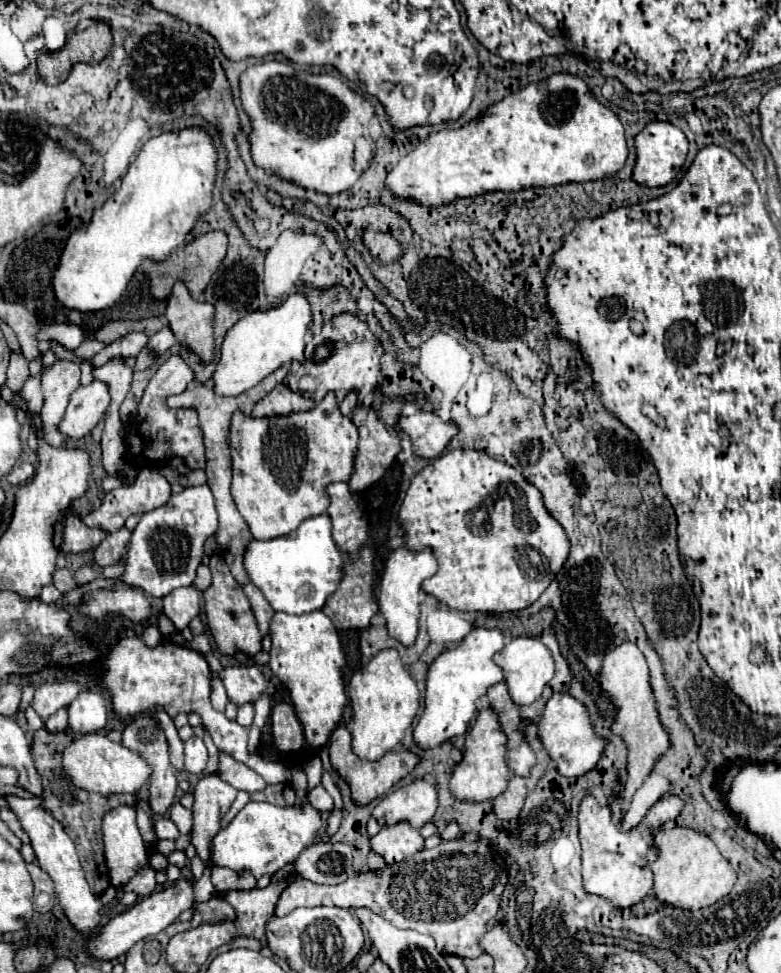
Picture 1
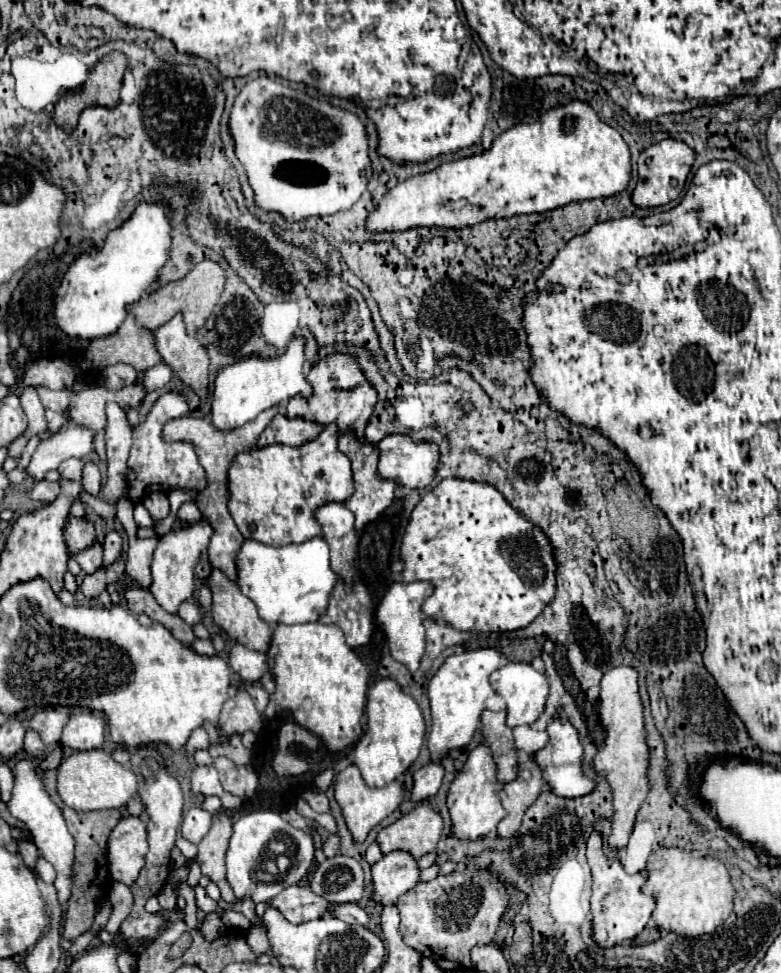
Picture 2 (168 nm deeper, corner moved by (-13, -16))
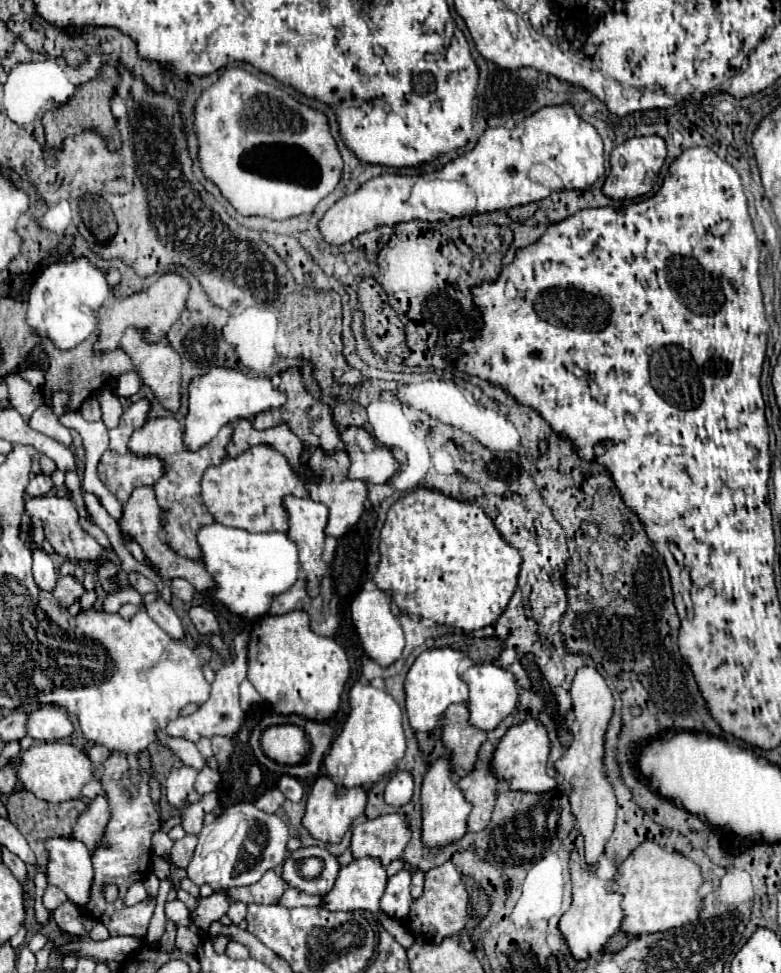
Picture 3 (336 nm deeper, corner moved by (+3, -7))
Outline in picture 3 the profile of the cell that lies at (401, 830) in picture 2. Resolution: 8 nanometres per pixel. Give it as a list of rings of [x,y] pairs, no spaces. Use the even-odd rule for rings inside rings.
[[[400,813],[380,815],[352,829],[350,851],[354,859],[372,857],[380,859],[380,863],[386,867],[394,859],[400,859],[408,839],[410,831],[404,815]]]

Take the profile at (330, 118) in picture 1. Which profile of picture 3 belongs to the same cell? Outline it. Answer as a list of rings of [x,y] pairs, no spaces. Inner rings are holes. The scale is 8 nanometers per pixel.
[[[240,67],[226,69],[214,85],[204,89],[194,105],[194,129],[198,137],[198,163],[228,203],[244,217],[260,215],[284,221],[310,213],[342,177],[342,157],[330,135],[324,113],[302,105],[278,87],[272,87]]]

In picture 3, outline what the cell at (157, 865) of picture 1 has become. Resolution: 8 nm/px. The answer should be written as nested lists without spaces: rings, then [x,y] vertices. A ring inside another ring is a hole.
[[[178,927],[178,935],[176,935],[176,947],[188,955],[196,955],[196,949],[200,947],[200,937],[196,933],[192,933],[188,927]]]

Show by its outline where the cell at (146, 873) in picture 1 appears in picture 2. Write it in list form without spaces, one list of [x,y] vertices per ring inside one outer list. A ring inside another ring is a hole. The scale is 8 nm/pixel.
[[[114,882],[112,892],[110,892],[110,902],[112,902],[114,910],[112,910],[112,916],[110,916],[108,924],[104,926],[104,930],[108,930],[110,934],[114,934],[114,932],[118,932],[118,928],[120,928],[122,920],[126,918],[126,914],[132,910],[134,898],[132,898],[132,892],[124,884]]]

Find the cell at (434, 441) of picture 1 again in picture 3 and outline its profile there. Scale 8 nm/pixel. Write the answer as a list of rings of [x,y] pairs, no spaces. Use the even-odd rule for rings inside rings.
[[[346,427],[340,433],[344,451],[350,457],[350,479],[360,479],[366,483],[386,483],[396,471],[398,463],[390,449],[378,443],[362,427]]]

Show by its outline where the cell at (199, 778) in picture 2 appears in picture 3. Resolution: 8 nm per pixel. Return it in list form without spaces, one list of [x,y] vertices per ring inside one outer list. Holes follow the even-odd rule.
[[[192,767],[172,769],[172,773],[168,775],[168,781],[166,781],[166,799],[172,807],[180,809],[182,805],[186,805],[186,797],[194,789],[192,783],[194,783],[196,775],[198,775],[198,771]]]

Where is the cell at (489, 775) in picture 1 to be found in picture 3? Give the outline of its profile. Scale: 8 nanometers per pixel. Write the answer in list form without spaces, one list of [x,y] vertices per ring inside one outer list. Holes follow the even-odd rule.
[[[440,757],[428,767],[420,789],[420,805],[422,805],[422,839],[426,847],[444,847],[448,843],[458,841],[468,831],[466,819],[472,805],[464,799],[462,791],[456,787],[448,757]]]

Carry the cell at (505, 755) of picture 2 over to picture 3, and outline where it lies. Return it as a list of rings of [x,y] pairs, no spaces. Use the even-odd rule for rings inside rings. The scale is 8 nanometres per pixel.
[[[464,703],[448,707],[442,719],[442,743],[450,751],[448,761],[452,763],[452,773],[464,777],[474,769],[486,733],[468,723],[468,709]]]

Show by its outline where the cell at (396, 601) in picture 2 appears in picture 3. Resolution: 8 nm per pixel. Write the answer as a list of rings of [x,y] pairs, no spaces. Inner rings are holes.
[[[380,589],[362,591],[352,601],[350,613],[352,613],[352,623],[356,627],[362,649],[372,661],[376,661],[380,667],[388,667],[400,659],[402,649],[404,649],[404,633],[402,633],[398,619],[394,617],[394,613],[390,609],[390,597],[384,591],[380,591]]]

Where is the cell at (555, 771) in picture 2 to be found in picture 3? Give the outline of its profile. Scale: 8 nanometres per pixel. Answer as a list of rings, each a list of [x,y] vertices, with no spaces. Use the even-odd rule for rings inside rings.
[[[524,721],[518,725],[512,725],[506,735],[500,739],[496,745],[496,751],[492,755],[492,775],[496,779],[506,781],[510,789],[514,791],[530,791],[530,793],[540,793],[540,791],[552,791],[556,789],[554,777],[546,775],[546,761],[550,753],[550,741],[544,725],[540,721]]]

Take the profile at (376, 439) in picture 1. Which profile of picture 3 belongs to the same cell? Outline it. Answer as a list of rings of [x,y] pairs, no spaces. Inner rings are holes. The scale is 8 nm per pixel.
[[[314,449],[310,455],[310,461],[306,465],[306,477],[314,475],[318,477],[318,481],[306,481],[306,489],[310,493],[310,499],[320,501],[328,507],[330,515],[328,515],[328,525],[326,525],[326,535],[328,537],[342,537],[350,527],[354,527],[360,519],[360,515],[364,513],[364,505],[366,505],[366,483],[364,481],[350,481],[348,479],[348,467],[350,467],[350,457],[346,451],[336,451],[332,455],[326,455],[322,449]]]

